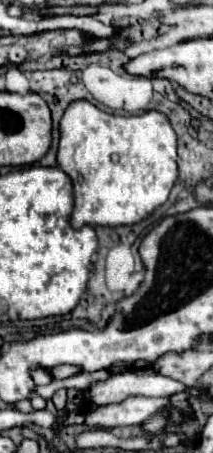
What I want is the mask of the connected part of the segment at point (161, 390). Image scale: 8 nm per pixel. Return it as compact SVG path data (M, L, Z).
M121 373L113 375L107 381L91 385L83 389L83 397L97 405L119 403L127 395L145 395L145 397L165 397L181 391L197 393L195 389L187 389L183 383L173 381L163 375L139 375L139 373Z

